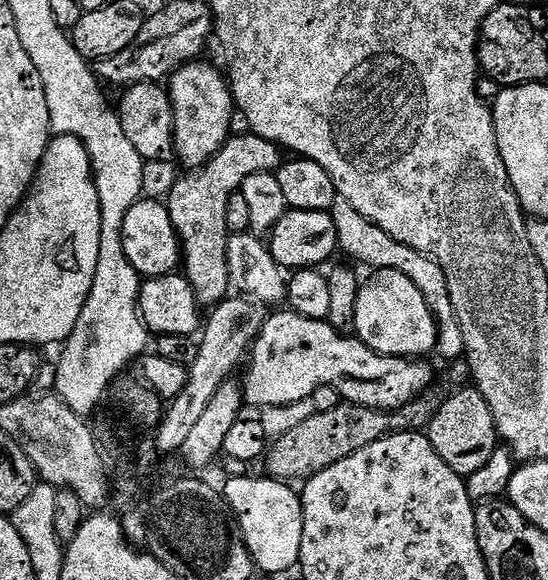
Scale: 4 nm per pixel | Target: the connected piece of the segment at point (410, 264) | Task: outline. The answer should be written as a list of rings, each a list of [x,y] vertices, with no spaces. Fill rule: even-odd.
[[[341,199],[335,201],[332,216],[336,223],[339,250],[343,254],[346,252],[352,260],[367,265],[367,270],[391,269],[400,271],[400,275],[408,275],[408,279],[412,279],[412,283],[420,287],[420,295],[424,295],[424,303],[428,303],[434,316],[438,328],[437,356],[442,356],[446,363],[463,360],[466,356],[464,331],[460,331],[460,319],[456,319],[456,310],[452,307],[452,295],[448,295],[448,279],[444,279],[444,271],[440,263],[427,257],[425,253],[417,253],[412,247],[392,239],[392,235],[380,231],[380,227],[364,219],[364,215],[360,215],[360,211],[352,207],[352,203]]]

